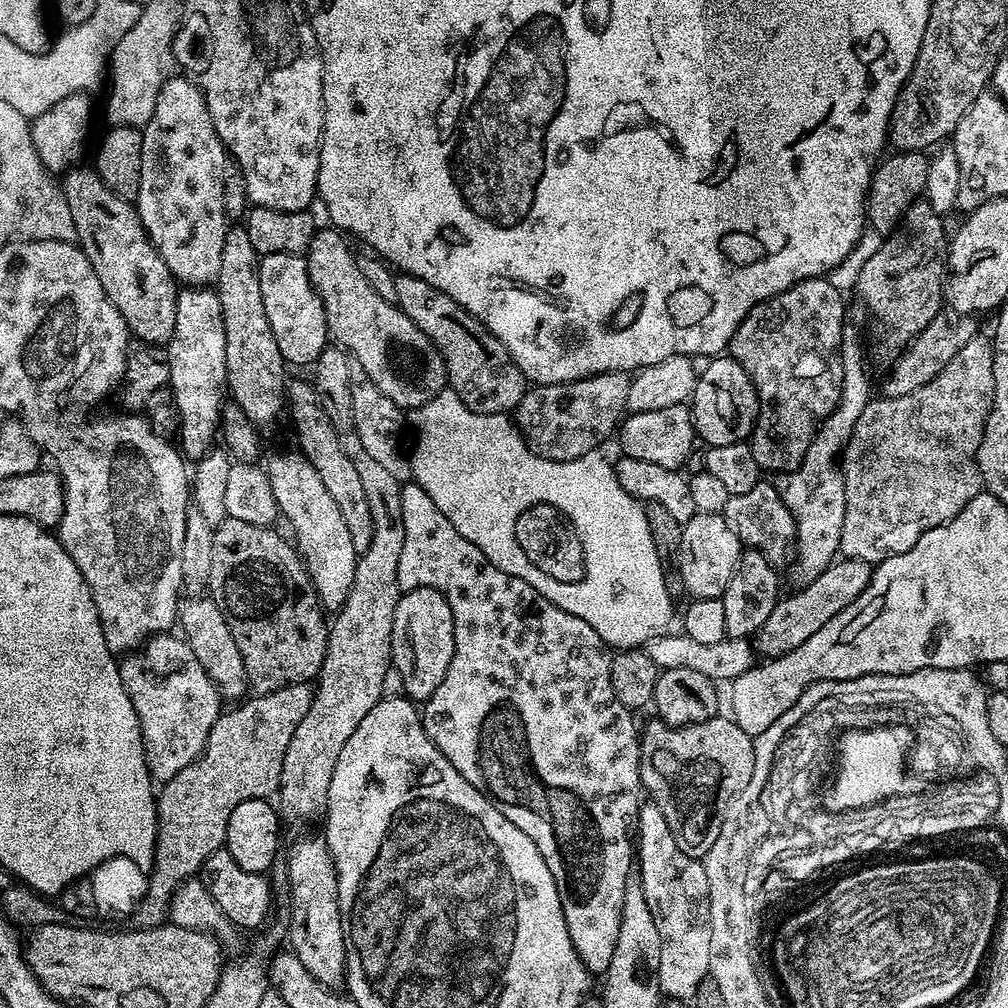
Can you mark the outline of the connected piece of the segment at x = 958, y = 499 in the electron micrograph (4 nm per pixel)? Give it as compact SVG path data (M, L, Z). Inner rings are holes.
M977 334L965 342L962 350L958 350L958 354L954 354L954 358L950 358L946 370L942 370L937 376L930 378L930 382L926 382L926 386L914 390L914 394L884 396L883 398L869 400L866 408L862 410L862 414L858 414L857 425L854 426L854 432L850 434L850 442L845 446L842 457L844 481L846 482L846 518L842 522L840 550L847 559L861 560L875 566L881 560L910 550L918 542L918 538L922 538L922 534L926 534L926 530L953 520L964 509L966 502L970 502L970 498L974 498L982 491L976 455L978 454L978 446L982 442L982 434L993 398L994 350L992 349L991 339L987 335Z

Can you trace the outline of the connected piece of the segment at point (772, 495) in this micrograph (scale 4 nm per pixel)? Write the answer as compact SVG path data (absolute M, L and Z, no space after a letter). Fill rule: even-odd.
M761 482L747 494L729 496L722 515L730 530L738 534L743 547L760 552L773 566L780 566L784 559L787 561L793 555L796 543L796 519L792 517L790 510L786 510L775 483Z

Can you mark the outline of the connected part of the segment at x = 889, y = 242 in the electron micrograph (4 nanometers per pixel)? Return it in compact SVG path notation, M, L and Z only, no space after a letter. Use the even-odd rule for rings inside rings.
M915 200L902 217L902 227L885 239L878 254L872 255L857 278L855 295L860 295L860 300L868 307L869 314L876 319L876 341L873 342L872 348L880 360L895 361L912 339L925 331L923 328L933 327L932 319L939 314L940 304L942 308L945 303L944 285L950 240L946 232L944 236L944 220L945 217L935 212L927 200Z

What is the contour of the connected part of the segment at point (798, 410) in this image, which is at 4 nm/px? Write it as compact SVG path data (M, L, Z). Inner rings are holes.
M827 278L791 284L777 296L751 308L748 317L738 326L738 330L734 330L732 341L728 343L727 355L737 360L742 370L746 370L756 391L756 401L760 404L750 443L754 458L765 473L794 471L802 458L806 458L806 450L810 450L810 442L820 423L836 408L842 390L840 346L846 339L843 298L842 292L835 289Z

